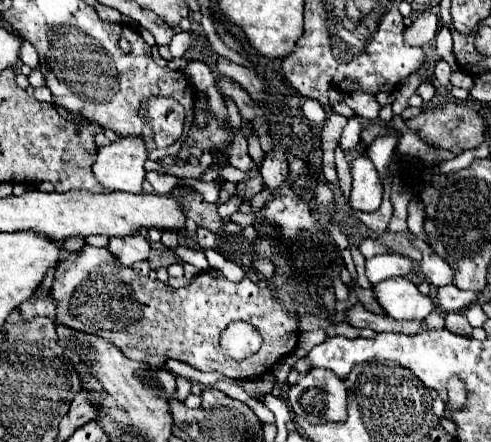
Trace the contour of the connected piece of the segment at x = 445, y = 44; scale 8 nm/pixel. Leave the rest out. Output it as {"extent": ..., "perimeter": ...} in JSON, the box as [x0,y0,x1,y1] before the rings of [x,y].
{"extent":[436,26,458,70],"perimeter":[[[440,26],[438,34],[436,34],[436,52],[442,60],[446,60],[452,66],[452,70],[458,70],[458,64],[456,64],[454,54],[452,54],[452,36],[450,36],[448,26]]]}

